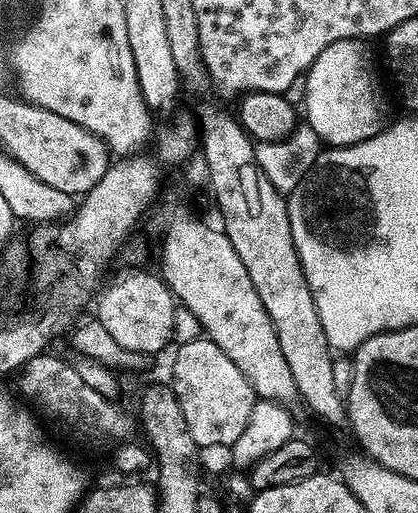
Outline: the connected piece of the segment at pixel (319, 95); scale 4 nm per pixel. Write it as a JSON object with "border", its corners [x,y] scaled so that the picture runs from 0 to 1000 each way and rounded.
{"border":[[[859,74],[821,76],[799,80],[799,88],[780,88],[780,96],[761,103],[746,129],[737,133],[732,152],[725,156],[725,162],[730,160],[725,230],[768,275],[797,287],[835,287],[876,275],[902,263],[923,240],[919,234],[919,177],[909,172],[907,150],[900,148],[900,123],[890,117],[890,99],[871,84],[878,82]]]}

